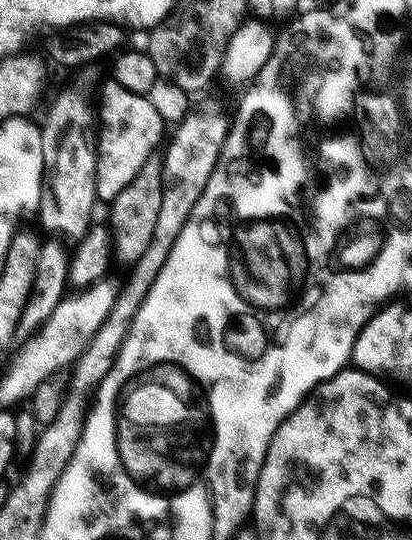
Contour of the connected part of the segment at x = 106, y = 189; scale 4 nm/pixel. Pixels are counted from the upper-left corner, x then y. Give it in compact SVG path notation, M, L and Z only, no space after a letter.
M113 79L107 80L102 89L102 106L97 106L96 117L100 122L96 129L96 191L99 202L109 203L136 179L140 167L155 156L157 149L154 148L163 144L164 122L156 107L152 107L149 96L128 91Z

